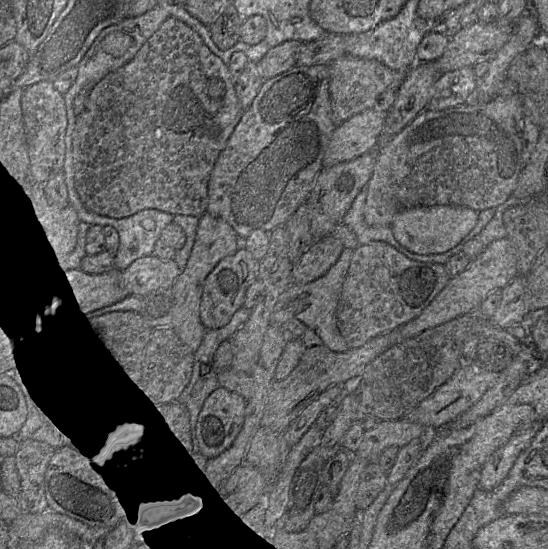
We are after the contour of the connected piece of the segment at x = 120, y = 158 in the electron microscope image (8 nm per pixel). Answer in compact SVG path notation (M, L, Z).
M176 18L166 19L159 29L147 39L135 55L92 82L84 89L84 101L75 122L67 127L65 177L69 196L73 204L77 197L90 213L109 219L126 218L144 209L154 209L172 215L201 217L208 206L208 183L211 172L220 153L225 149L230 136L242 118L245 110L238 101L235 82L228 66L215 56L200 36L188 25Z

